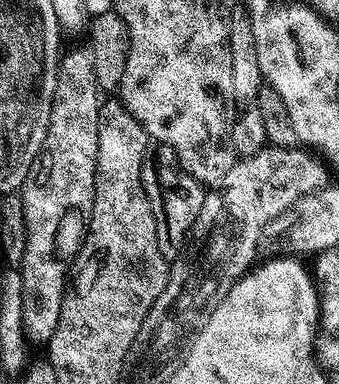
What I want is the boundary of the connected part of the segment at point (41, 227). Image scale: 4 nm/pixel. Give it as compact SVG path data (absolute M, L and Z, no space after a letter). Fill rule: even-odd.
M84 44L74 47L73 50L65 49L60 60L60 70L56 73L54 100L50 108L50 128L24 185L18 191L22 208L26 208L26 256L18 267L24 281L22 324L24 337L32 344L46 344L54 336L54 328L58 328L64 303L66 279L69 277L70 267L80 253L80 247L84 244L84 236L88 233L88 218L92 215L92 201L96 191L98 112L101 101L102 91L96 85L91 49Z

